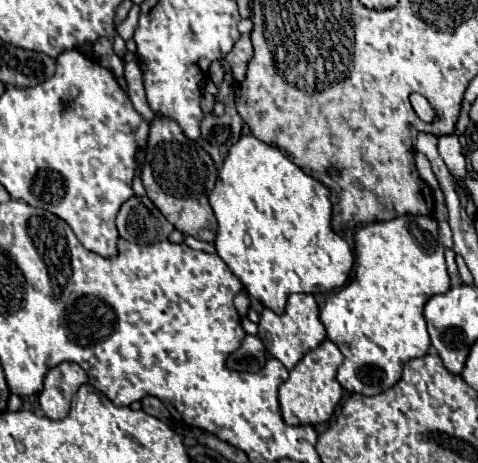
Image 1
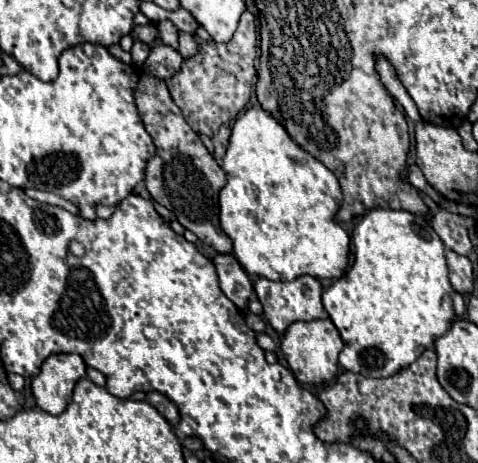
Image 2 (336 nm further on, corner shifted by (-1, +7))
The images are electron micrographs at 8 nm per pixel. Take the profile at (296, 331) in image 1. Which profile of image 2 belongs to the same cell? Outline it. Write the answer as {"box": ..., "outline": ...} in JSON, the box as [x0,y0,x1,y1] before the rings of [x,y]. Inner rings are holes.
{"box":[254,275,328,333],"outline":[[[300,275],[294,281],[270,281],[260,277],[254,283],[256,295],[264,307],[264,317],[266,321],[278,331],[284,333],[290,323],[294,321],[312,321],[312,319],[326,319],[328,313],[322,307],[322,285],[316,277],[310,275]]]}

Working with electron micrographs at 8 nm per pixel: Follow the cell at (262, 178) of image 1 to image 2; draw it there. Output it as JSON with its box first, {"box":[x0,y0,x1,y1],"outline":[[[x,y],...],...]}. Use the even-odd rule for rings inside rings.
{"box":[220,107,350,281],"outline":[[[262,107],[244,111],[232,125],[232,137],[224,155],[222,169],[226,173],[226,187],[220,191],[220,225],[234,243],[234,257],[250,275],[272,281],[294,281],[300,275],[318,279],[340,279],[348,265],[350,237],[334,221],[342,203],[342,191],[336,175],[318,159],[300,149],[284,125],[266,113]]]}

